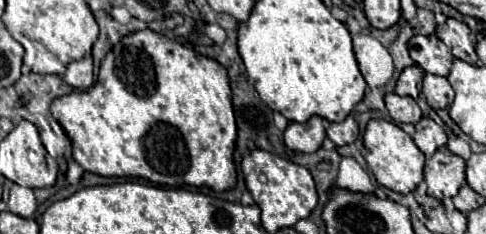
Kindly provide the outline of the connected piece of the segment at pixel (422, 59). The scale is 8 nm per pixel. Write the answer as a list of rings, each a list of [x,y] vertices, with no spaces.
[[[435,34],[413,36],[409,40],[409,54],[415,60],[415,64],[419,64],[427,74],[447,76],[451,70],[453,54]]]

